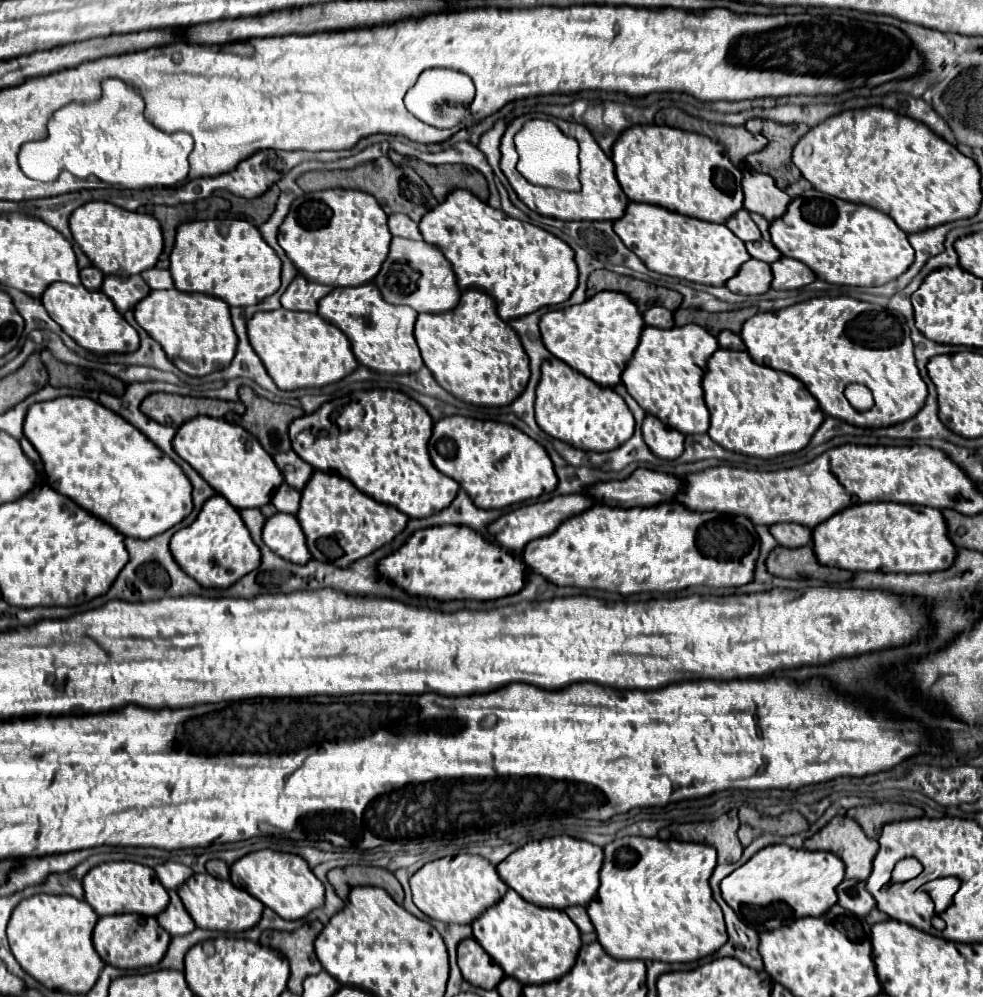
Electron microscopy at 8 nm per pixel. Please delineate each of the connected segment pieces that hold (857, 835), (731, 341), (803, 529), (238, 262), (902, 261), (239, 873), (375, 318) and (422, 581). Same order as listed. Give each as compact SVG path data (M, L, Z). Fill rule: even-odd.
M836 815L826 827L804 841L808 851L836 853L846 865L846 877L866 881L872 873L872 859L878 851L878 841L868 839L856 821L846 815Z
M722 331L722 333L718 335L718 343L720 343L720 347L724 347L724 349L734 349L734 351L746 349L744 341L740 339L740 335L736 335L736 333L732 333L732 331Z
M776 523L770 527L772 535L780 545L788 547L804 547L812 543L812 529L798 523Z
M244 219L186 221L176 233L170 255L174 287L188 293L206 293L226 301L230 307L260 303L280 287L280 257L260 237L260 231Z
M808 189L790 201L786 213L770 223L770 237L782 255L802 261L818 279L836 285L884 285L900 277L914 261L914 249L892 217L816 189Z
M272 849L248 853L230 865L230 881L260 899L282 919L300 919L324 905L324 885L312 873L308 863L294 853L280 853Z
M374 283L360 287L336 287L328 297L324 297L324 301L320 301L318 313L344 331L352 343L356 359L368 369L382 373L416 373L424 367L414 339L418 313L412 307L394 307L386 303Z
M444 525L416 531L396 553L380 561L378 573L410 595L452 599L498 599L526 585L526 565L508 549L480 537L470 527Z

